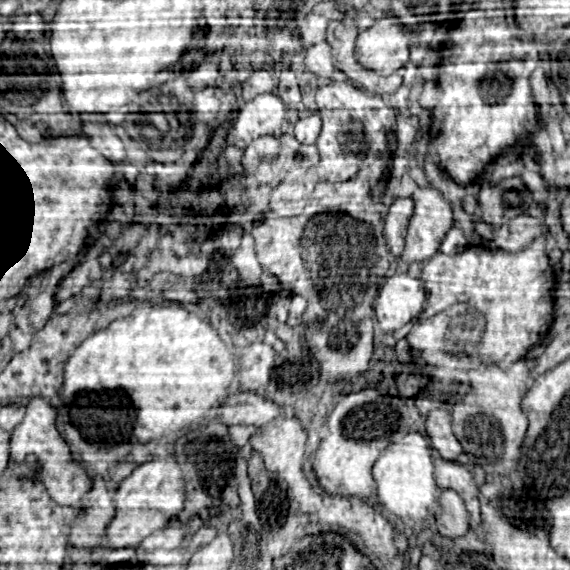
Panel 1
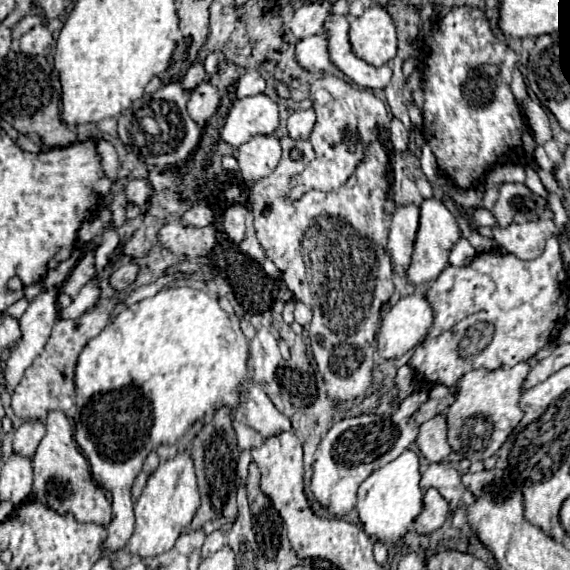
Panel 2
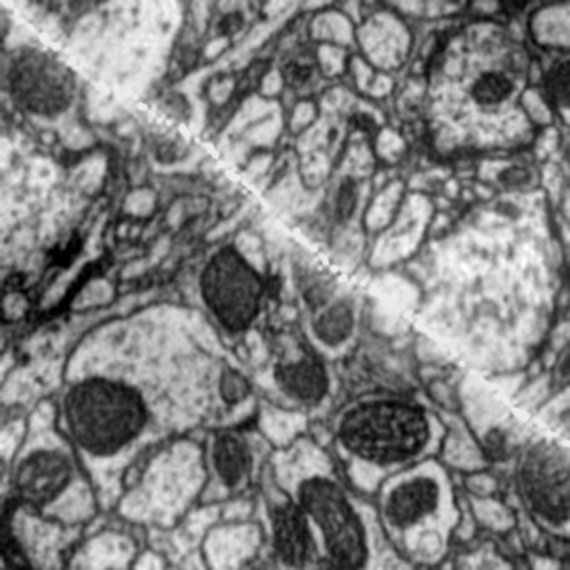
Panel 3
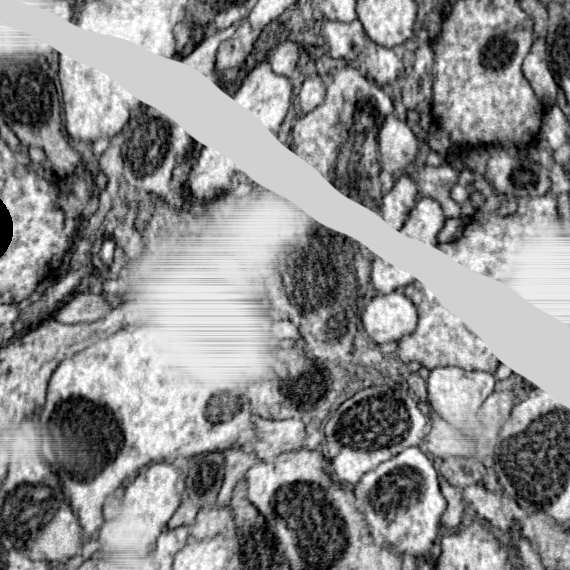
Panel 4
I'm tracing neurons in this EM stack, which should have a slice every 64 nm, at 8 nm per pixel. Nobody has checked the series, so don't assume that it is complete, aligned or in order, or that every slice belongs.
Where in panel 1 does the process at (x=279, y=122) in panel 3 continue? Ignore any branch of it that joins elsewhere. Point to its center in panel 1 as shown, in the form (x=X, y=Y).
(x=264, y=114)

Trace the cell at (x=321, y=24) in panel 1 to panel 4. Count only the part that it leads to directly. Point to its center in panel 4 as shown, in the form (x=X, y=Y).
(x=337, y=7)

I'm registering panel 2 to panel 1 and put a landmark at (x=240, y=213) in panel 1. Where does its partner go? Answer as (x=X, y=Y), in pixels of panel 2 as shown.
(x=240, y=204)

